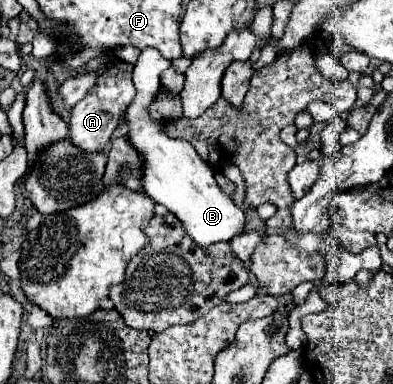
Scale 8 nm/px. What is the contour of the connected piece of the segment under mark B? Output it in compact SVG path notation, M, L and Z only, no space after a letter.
M142 49L132 73L137 90L136 101L124 113L124 123L128 127L128 141L138 151L138 155L142 155L142 189L156 203L166 205L170 213L174 213L184 223L186 233L200 247L232 241L244 231L244 211L218 187L212 167L202 161L196 149L184 139L170 137L162 123L156 121L148 111L154 93L161 87L161 74L169 67L171 61L164 59L156 49Z

